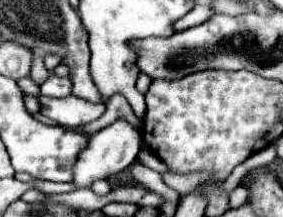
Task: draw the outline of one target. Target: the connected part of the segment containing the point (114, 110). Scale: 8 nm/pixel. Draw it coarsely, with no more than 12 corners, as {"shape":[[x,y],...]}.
{"shape":[[122,95],[106,103],[98,121],[84,125],[80,133],[92,135],[116,119],[140,127],[140,119]]}

